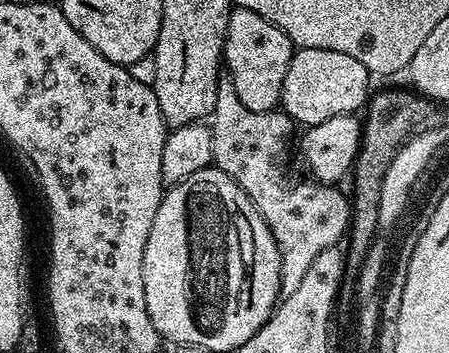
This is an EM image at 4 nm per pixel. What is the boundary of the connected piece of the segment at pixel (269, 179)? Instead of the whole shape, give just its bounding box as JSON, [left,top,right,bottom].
[210,75,349,297]

